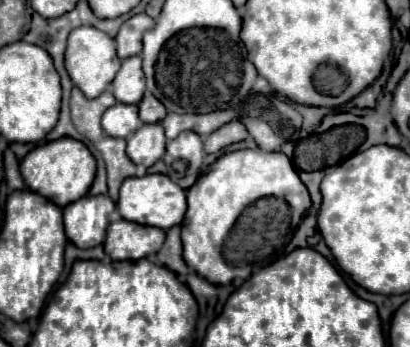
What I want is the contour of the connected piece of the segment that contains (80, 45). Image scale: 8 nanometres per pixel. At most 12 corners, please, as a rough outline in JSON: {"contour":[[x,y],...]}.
{"contour":[[95,27],[69,33],[65,67],[97,97],[121,67],[115,39]]}

